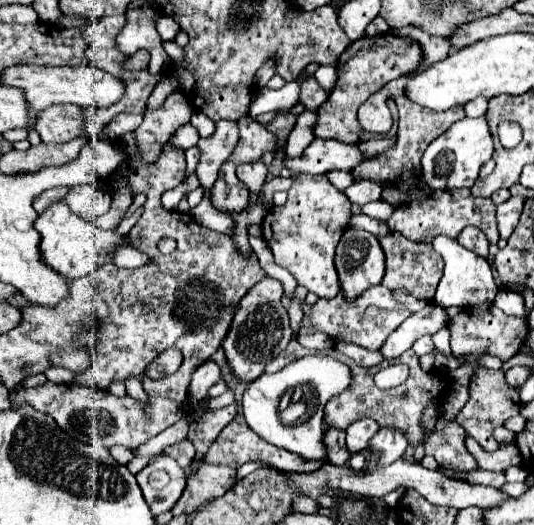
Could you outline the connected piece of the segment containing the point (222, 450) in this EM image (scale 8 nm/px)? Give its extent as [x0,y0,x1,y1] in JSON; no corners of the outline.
[203,414,321,472]

